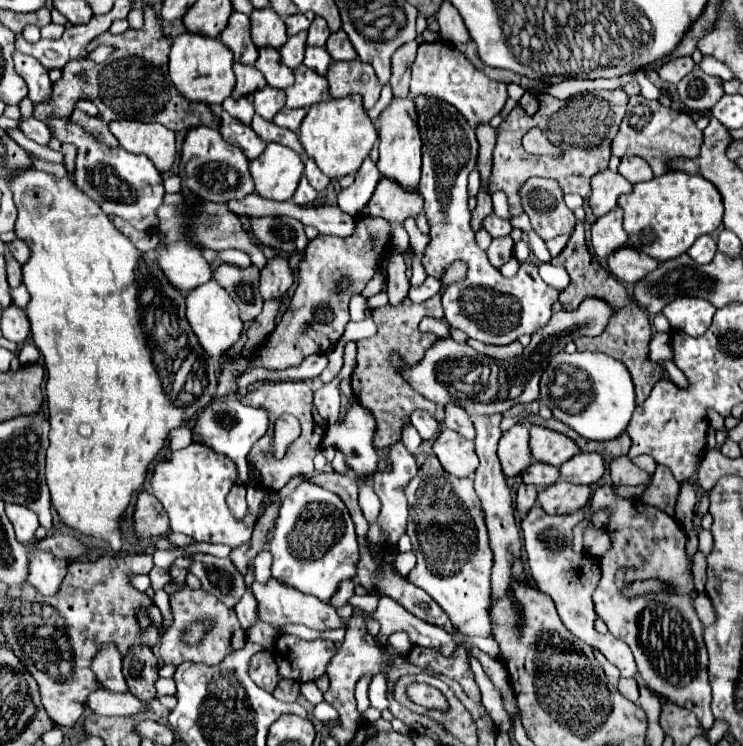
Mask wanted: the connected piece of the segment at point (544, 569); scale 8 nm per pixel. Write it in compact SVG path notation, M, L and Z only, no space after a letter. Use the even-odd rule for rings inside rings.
M539 504L533 506L527 516L521 520L523 528L523 540L525 540L525 552L527 552L527 562L531 570L531 578L535 580L537 588L549 594L557 606L557 612L567 626L577 638L583 642L597 646L597 650L621 670L621 676L625 678L635 678L637 676L637 666L631 650L617 638L613 636L601 636L595 630L595 620L597 612L591 602L591 594L595 592L599 578L601 578L601 558L585 552L575 552L573 550L573 528L583 520L583 510L565 514L565 516L549 516ZM589 558L589 582L583 582L583 566Z

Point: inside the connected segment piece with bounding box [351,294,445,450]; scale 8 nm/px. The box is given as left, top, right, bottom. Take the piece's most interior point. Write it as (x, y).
(376, 384)

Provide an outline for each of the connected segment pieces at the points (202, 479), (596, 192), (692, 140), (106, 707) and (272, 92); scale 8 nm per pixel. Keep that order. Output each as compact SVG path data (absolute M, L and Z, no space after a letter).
M193 442L191 446L179 450L179 452L173 452L169 460L165 462L159 462L155 466L155 472L153 472L153 478L151 478L151 486L153 486L153 494L157 496L157 500L163 504L169 520L171 520L171 530L173 532L181 532L181 534L187 534L189 538L193 538L195 542L211 542L211 544L229 544L231 548L237 548L245 542L249 542L251 538L251 532L253 532L253 526L261 514L261 508L263 508L263 498L269 491L260 484L250 483L247 491L247 514L243 518L235 518L225 502L225 496L229 494L231 486L237 482L239 478L239 470L237 470L237 464L231 462L231 458L227 458L225 454L217 454L213 452L211 448L203 446L203 444L197 444Z
M603 170L591 178L589 206L593 214L599 218L617 206L617 198L621 194L629 194L631 190L631 182L627 182L619 172Z
M631 96L627 104L627 116L623 118L621 130L615 136L613 156L625 158L625 156L641 156L647 160L655 176L661 176L667 172L667 162L673 158L695 158L699 156L699 148L703 142L701 130L695 126L695 122L687 114L673 112L671 108L665 108L659 104L659 100L647 100L643 96Z
M105 688L95 690L85 704L93 714L99 716L135 716L145 709L140 699L129 691L111 694Z
M265 86L263 90L257 90L253 94L253 104L255 104L255 112L259 116L273 120L273 116L285 106L285 92Z

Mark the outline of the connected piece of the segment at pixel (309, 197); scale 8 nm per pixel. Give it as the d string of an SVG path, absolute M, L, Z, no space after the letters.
M303 176L297 190L295 190L295 194L293 194L293 202L299 204L299 206L309 206L315 200L315 196L317 196L317 192L309 186L309 182Z

